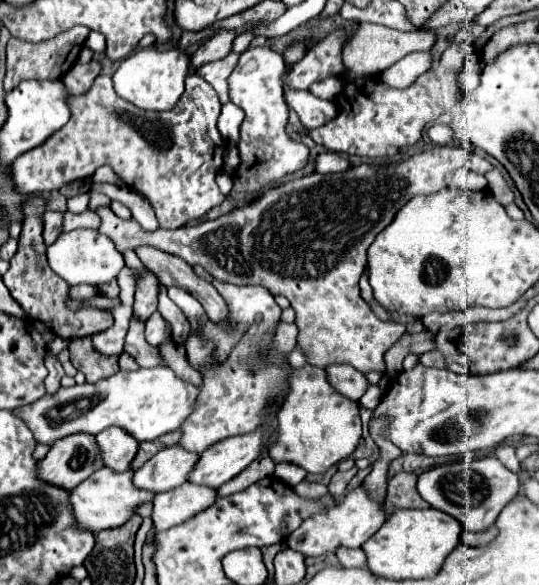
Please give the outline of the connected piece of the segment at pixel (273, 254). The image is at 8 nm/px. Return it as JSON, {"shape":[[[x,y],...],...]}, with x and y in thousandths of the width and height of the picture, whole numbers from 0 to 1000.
{"shape":[[[800,251],[796,258],[781,258],[766,268],[755,268],[748,272],[744,279],[718,279],[718,282],[681,282],[681,279],[670,279],[670,282],[655,282],[647,285],[644,292],[636,296],[607,296],[607,299],[596,299],[596,296],[577,296],[577,299],[562,299],[562,303],[551,303],[547,309],[532,309],[525,316],[514,316],[499,326],[492,326],[477,344],[447,354],[447,357],[432,357],[425,361],[421,368],[410,368],[395,378],[377,378],[377,381],[365,381],[365,385],[351,385],[351,388],[332,388],[332,391],[291,391],[284,398],[273,398],[265,395],[254,378],[228,378],[221,374],[202,354],[184,354],[180,364],[187,371],[187,388],[184,395],[195,398],[210,415],[213,422],[228,432],[236,426],[247,426],[247,422],[258,422],[258,419],[284,419],[306,432],[317,432],[317,436],[328,436],[336,443],[343,443],[351,453],[373,453],[380,463],[388,463],[399,477],[406,480],[421,480],[421,484],[436,484],[436,487],[488,487],[492,494],[499,494],[506,504],[529,504],[536,515],[540,515],[540,525],[547,528],[551,542],[547,542],[547,556],[555,559],[555,583],[551,583],[551,593],[566,603],[570,610],[570,621],[573,624],[584,624],[584,627],[607,627],[607,624],[618,624],[618,621],[644,621],[644,624],[655,624],[659,631],[666,631],[670,638],[685,638],[685,634],[714,634],[714,621],[711,621],[711,603],[729,590],[737,586],[748,573],[751,573],[751,556],[740,556],[740,552],[725,552],[725,549],[707,549],[696,532],[688,528],[688,521],[670,508],[670,497],[666,497],[666,474],[677,467],[681,460],[681,426],[685,419],[692,415],[692,409],[699,405],[703,395],[711,395],[725,378],[729,371],[737,368],[737,361],[759,344],[766,340],[770,333],[796,333],[796,330],[807,330],[814,323],[822,323],[822,306],[829,303],[829,296],[852,289],[852,285],[863,285],[863,289],[874,289],[889,299],[900,299],[904,292],[915,289],[915,282],[907,275],[900,275],[896,268],[889,265],[878,265],[855,251]]]}

